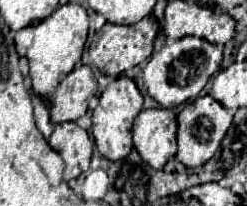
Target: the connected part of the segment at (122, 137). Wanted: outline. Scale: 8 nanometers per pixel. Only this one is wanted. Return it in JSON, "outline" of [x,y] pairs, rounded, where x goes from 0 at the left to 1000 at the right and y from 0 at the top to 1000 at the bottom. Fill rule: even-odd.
{"outline":[[[474,379],[417,437],[401,466],[401,515],[368,553],[368,660],[385,680],[385,718],[417,767],[498,777],[530,738],[530,602],[571,534],[571,466],[522,379]]]}

